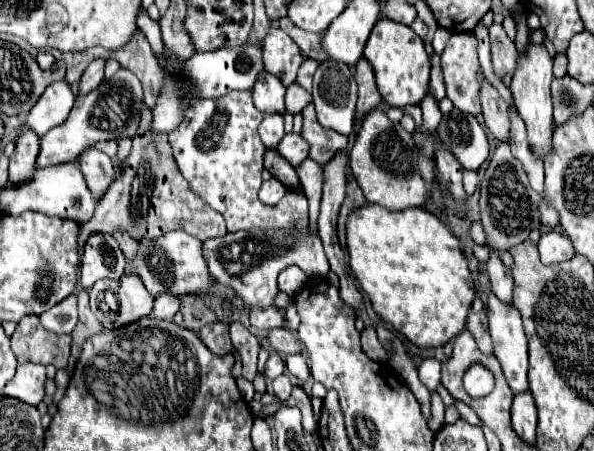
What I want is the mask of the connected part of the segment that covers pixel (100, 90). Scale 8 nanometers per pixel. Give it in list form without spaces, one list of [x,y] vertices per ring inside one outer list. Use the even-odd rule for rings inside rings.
[[[126,68],[118,70],[118,76],[114,76],[114,82],[100,84],[94,92],[90,92],[86,98],[80,98],[70,116],[52,128],[46,136],[40,138],[40,154],[36,158],[36,164],[40,168],[62,164],[62,162],[76,162],[80,152],[84,152],[88,146],[92,146],[98,140],[120,140],[120,138],[132,138],[138,128],[138,112],[142,106],[142,84],[140,80]]]

